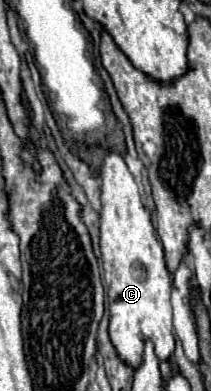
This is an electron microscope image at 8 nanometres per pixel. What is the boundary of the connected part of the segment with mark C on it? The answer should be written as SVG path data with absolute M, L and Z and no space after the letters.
M118 153L104 157L102 169L102 211L100 211L100 251L104 261L104 279L110 297L110 339L120 355L132 367L142 361L144 339L154 343L162 361L162 373L170 375L168 359L174 353L172 335L172 279L166 269L164 247L158 239L152 213L142 201L142 187L136 183L126 161Z

